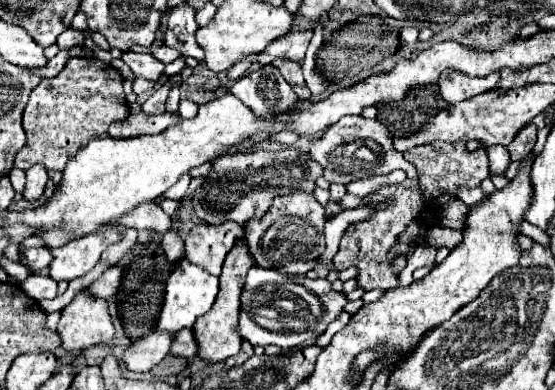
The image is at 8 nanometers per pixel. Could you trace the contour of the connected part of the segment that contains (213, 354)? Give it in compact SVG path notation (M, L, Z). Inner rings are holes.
M244 241L236 243L236 247L228 253L228 257L224 261L222 275L220 275L220 291L218 291L218 297L214 301L214 307L210 309L210 313L204 313L202 317L198 317L198 321L192 327L194 339L198 341L198 357L200 359L204 359L208 363L222 363L222 361L226 361L228 357L232 357L240 351L242 339L234 329L236 329L236 323L238 323L242 285L244 285L246 273L252 265L254 265L254 259L248 253L248 245Z

